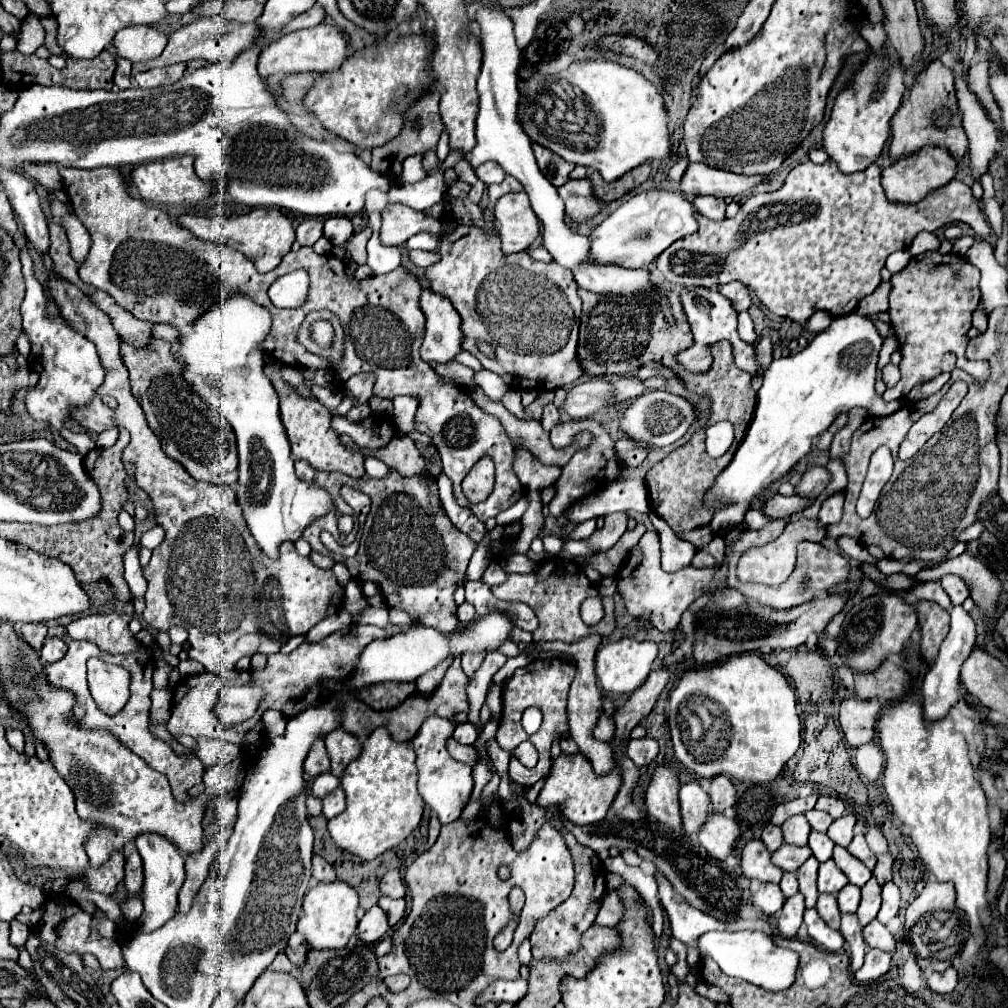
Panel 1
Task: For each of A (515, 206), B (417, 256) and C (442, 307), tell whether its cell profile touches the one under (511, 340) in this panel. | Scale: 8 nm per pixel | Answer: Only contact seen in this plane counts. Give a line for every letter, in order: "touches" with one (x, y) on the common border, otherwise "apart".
A: touches (511, 253)
B: touches (435, 261)
C: touches (454, 309)

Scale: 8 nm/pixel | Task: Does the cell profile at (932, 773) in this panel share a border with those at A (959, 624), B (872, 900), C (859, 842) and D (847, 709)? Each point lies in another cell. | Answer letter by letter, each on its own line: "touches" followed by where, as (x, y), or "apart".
A: touches (923, 715)
B: apart
C: apart
D: touches (875, 728)

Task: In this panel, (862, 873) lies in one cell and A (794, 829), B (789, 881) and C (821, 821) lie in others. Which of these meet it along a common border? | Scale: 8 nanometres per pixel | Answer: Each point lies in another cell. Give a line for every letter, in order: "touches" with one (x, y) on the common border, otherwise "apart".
A: apart
B: apart
C: apart

